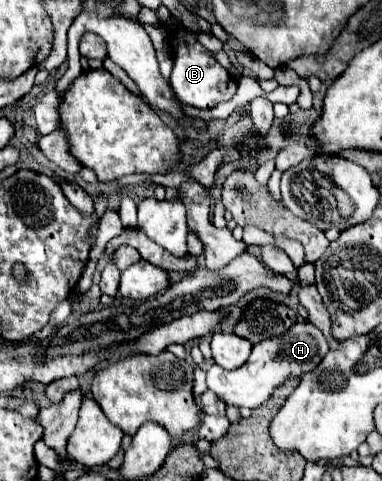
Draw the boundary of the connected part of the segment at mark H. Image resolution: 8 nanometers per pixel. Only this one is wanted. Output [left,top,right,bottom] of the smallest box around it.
[206,321,330,409]

